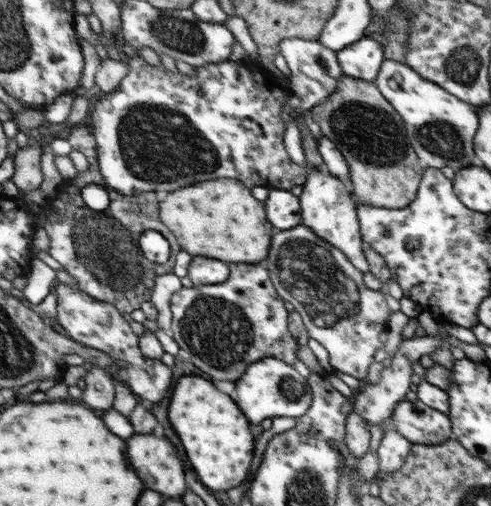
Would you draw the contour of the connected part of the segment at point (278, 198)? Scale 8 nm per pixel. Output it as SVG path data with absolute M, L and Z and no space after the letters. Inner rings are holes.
M270 189L264 203L266 211L270 211L270 223L274 223L276 229L285 231L300 223L298 199L290 195L288 190Z

